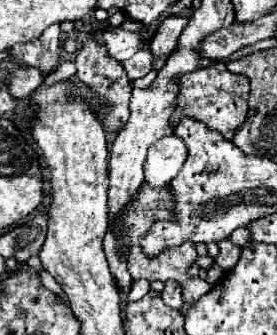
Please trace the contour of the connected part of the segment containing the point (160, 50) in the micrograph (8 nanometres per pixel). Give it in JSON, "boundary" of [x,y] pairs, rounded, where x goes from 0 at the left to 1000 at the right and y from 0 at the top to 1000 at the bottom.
{"boundary":[[[617,48],[581,66],[581,84],[567,84],[567,101],[538,131],[538,149],[560,167],[560,185],[552,185],[560,209],[588,203],[603,167],[632,149],[639,119],[675,72],[682,72],[682,48]]]}

